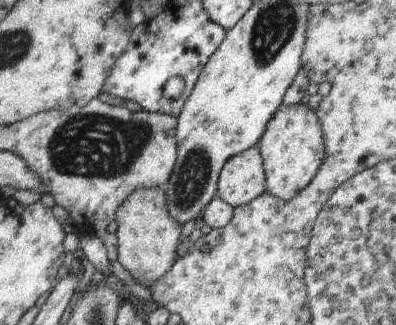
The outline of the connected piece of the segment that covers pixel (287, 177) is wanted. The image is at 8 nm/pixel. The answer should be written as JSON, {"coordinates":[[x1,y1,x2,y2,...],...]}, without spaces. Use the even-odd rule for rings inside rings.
{"coordinates":[[303,103,277,109,257,145,265,171,266,191,285,202,315,178,325,156,325,141,317,112]]}

